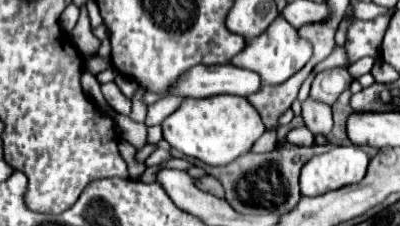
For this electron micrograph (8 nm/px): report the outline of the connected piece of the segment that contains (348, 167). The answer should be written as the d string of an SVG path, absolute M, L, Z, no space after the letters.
M335 146L325 154L317 154L301 170L301 194L321 196L355 184L365 176L367 164L367 154L357 146Z

